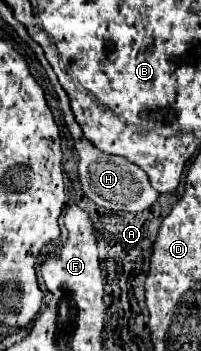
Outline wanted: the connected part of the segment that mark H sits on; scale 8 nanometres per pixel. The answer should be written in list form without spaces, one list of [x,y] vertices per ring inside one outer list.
[[[60,84],[54,90],[60,98],[60,110],[64,112],[64,120],[66,120],[66,126],[70,130],[70,136],[74,138],[74,148],[76,148],[76,154],[78,154],[78,176],[80,176],[84,196],[88,200],[92,200],[100,210],[106,210],[106,212],[132,212],[132,214],[136,214],[136,212],[148,210],[156,202],[158,192],[150,186],[146,172],[142,168],[138,168],[136,164],[128,162],[126,158],[104,154],[96,146],[92,148],[88,144],[88,140],[84,138],[82,128],[78,126],[78,122],[74,122],[66,92],[62,90]]]

